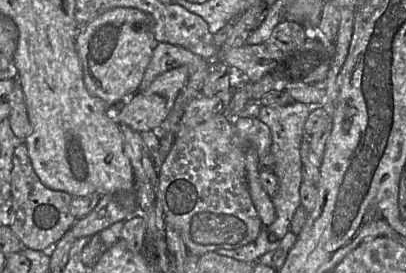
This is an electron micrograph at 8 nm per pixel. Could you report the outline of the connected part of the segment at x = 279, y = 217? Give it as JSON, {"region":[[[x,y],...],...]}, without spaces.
{"region":[[[297,101],[286,106],[261,105],[259,119],[271,131],[271,154],[275,158],[274,173],[279,181],[278,190],[272,196],[272,202],[276,210],[276,219],[271,225],[265,227],[269,233],[270,242],[281,241],[283,239],[290,230],[290,224],[296,209],[301,205],[299,191],[303,178],[300,146],[305,132],[305,123],[311,110],[312,108],[308,105]]]}

